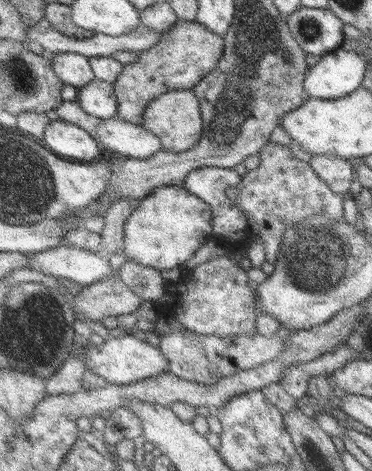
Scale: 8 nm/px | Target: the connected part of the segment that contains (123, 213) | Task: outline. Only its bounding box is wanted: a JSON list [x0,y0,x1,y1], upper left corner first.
[99,197,135,256]

